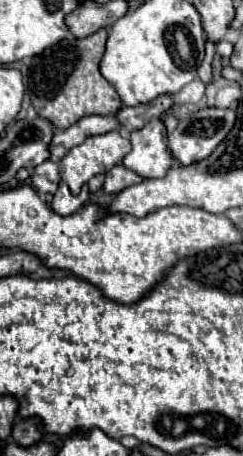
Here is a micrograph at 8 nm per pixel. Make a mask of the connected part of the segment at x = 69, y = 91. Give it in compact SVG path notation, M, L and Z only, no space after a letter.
M98 29L84 39L66 37L32 59L28 71L28 95L40 117L50 119L60 129L66 129L80 117L114 115L122 107L116 89L98 71L106 39L106 29Z

